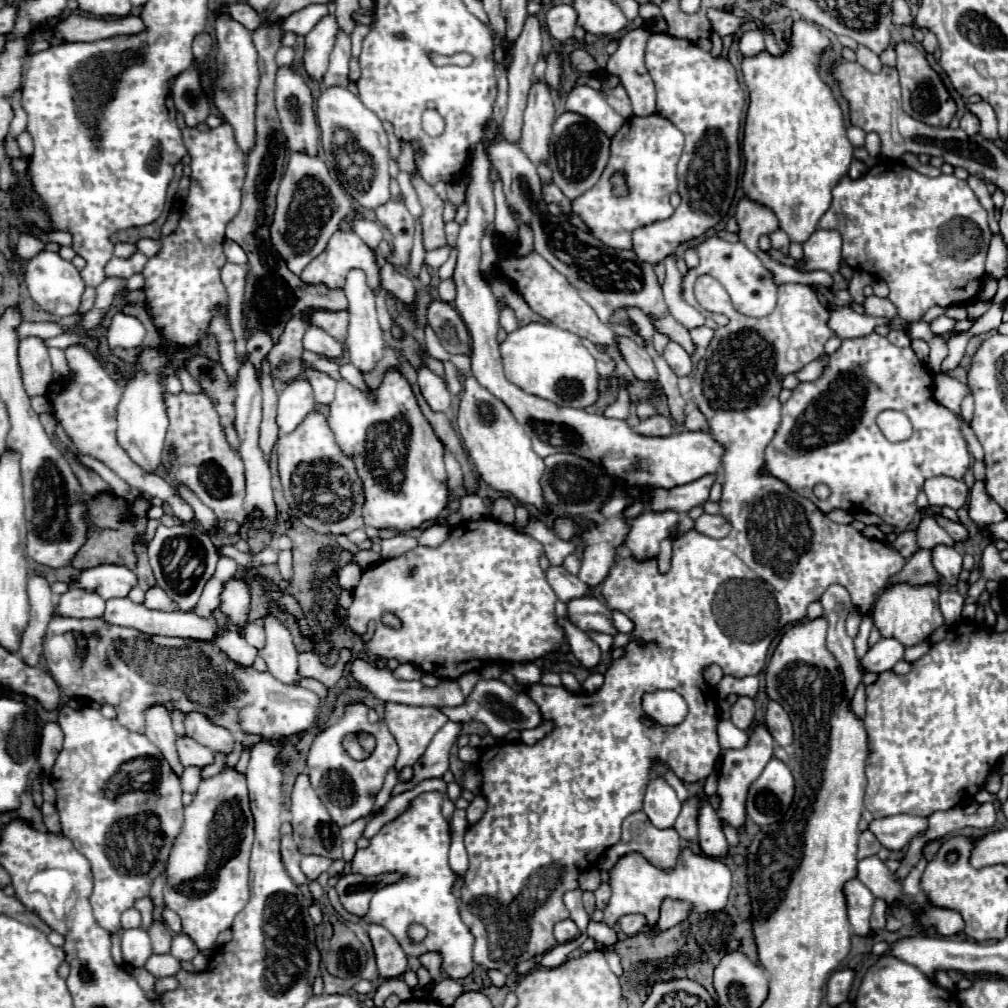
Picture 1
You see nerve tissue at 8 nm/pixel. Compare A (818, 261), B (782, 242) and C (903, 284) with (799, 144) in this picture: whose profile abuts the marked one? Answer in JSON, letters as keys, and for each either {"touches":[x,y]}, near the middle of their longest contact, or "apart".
{"A":{"touches":[809,235]},"B":{"touches":[786,233]},"C":{"touches":[831,201]}}

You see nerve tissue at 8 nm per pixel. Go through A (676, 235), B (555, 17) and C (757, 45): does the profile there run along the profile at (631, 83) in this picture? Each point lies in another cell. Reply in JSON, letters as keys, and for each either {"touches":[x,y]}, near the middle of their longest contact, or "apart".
{"A":{"touches":[649,73]},"B":"apart","C":"apart"}

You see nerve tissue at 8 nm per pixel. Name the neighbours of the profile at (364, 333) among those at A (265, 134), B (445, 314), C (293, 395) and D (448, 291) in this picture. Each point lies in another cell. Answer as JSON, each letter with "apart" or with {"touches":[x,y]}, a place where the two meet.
{"A":{"touches":[345,298]},"B":"apart","C":"apart","D":"apart"}

